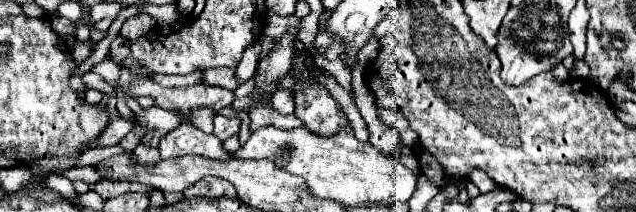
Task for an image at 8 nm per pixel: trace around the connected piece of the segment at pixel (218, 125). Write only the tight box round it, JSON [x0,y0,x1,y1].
[214,115,242,141]

